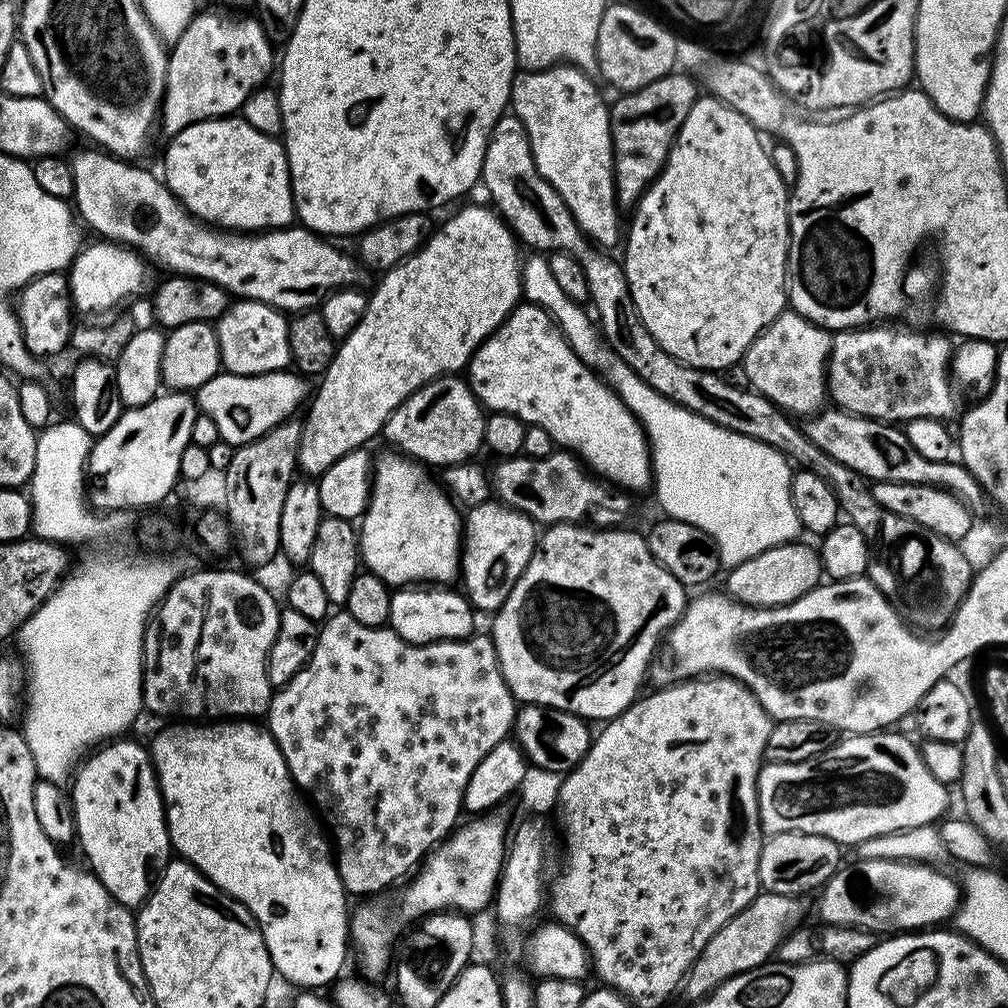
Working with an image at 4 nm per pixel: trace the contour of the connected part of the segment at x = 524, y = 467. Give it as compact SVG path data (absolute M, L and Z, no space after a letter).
M553 450L546 458L537 460L521 454L501 459L499 463L490 472L490 488L495 499L526 514L537 525L585 523L598 528L614 528L629 523L633 497L597 478L567 450Z

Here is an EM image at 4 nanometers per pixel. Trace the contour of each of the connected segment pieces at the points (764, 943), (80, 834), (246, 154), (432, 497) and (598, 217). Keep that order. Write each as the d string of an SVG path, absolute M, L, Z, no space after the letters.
M761 891L737 916L730 918L730 922L726 922L726 926L722 926L722 930L718 930L710 942L706 942L702 954L698 954L682 985L682 992L689 996L689 1001L703 1000L722 982L769 963L773 959L772 951L803 918L804 903L799 896Z
M116 738L97 747L91 753L93 756L89 755L75 769L70 780L70 799L72 817L76 820L76 836L84 847L84 856L89 864L87 867L119 904L129 910L136 910L152 891L154 877L168 865L170 841L164 797L160 794L160 784L156 780L156 769L152 766L149 749L128 739Z
M231 116L191 124L171 137L168 144L162 178L180 203L198 220L224 230L251 232L289 227L293 223L296 215L288 156L277 137L264 135L243 118Z
M387 450L379 457L375 457L372 466L372 493L368 495L368 509L364 511L364 515L358 521L358 556L362 561L363 567L367 571L372 572L376 576L382 577L384 583L389 586L420 586L425 582L431 582L436 586L448 586L453 582L452 579L457 579L460 572L460 561L462 559L462 516L458 511L457 505L454 503L451 495L439 483L436 484L423 472L425 469L421 467L417 461L395 451Z
M553 66L542 68L538 72L517 71L512 79L511 111L522 122L528 135L528 145L532 148L532 157L536 169L554 186L554 190L566 202L576 225L593 245L604 250L612 250L622 240L622 224L616 217L616 179L612 173L612 132L609 105L604 105L600 92L596 89L593 77L581 72L575 66Z

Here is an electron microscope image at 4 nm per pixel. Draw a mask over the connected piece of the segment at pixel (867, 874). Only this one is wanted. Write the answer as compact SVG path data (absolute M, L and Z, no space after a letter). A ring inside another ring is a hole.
M872 858L876 860L860 860L857 864L852 864L849 866L841 867L839 872L835 872L828 879L827 884L824 885L822 891L819 893L820 896L820 916L821 921L824 924L837 924L838 926L846 926L847 928L865 928L866 930L870 930L871 932L875 932L877 934L904 934L909 930L924 930L929 926L940 926L940 923L943 920L951 921L953 919L954 913L957 908L960 907L962 903L962 888L959 883L956 884L951 880L950 877L947 876L944 872L939 872L938 869L932 868L931 863L928 862L909 862L907 859L902 860L890 860L887 858Z

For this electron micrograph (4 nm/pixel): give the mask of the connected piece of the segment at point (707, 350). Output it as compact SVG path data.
M711 94L703 98L697 98L685 121L682 122L677 131L676 139L671 144L665 164L658 178L644 191L634 211L631 213L632 225L626 228L626 243L624 248L624 260L622 267L634 306L638 310L640 320L650 330L650 334L658 342L658 346L664 352L670 353L675 360L680 360L691 368L707 368L709 370L723 370L739 364L744 359L744 351L758 338L758 334L778 318L786 310L788 304L788 197L789 185L784 183L783 178L774 170L774 162L769 149L764 148L761 133L755 123L751 124L746 117L740 113L739 107L725 102Z

